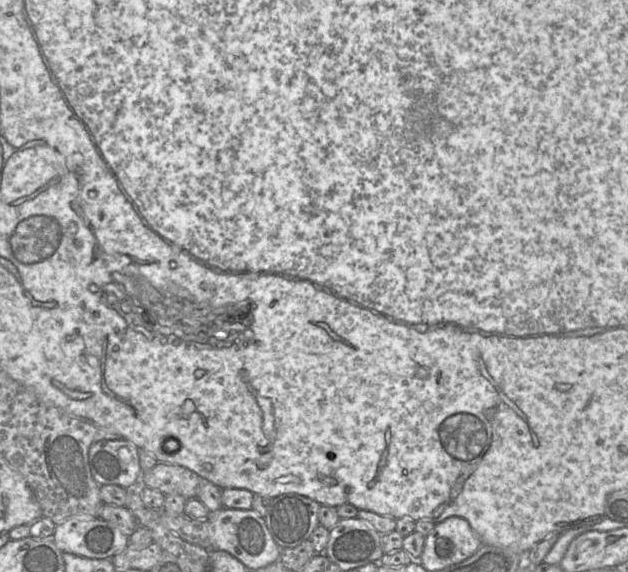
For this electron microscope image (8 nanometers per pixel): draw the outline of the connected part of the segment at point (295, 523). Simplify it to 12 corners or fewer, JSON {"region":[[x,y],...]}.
{"region":[[296,493],[272,499],[264,519],[281,549],[309,540],[318,502]]}

